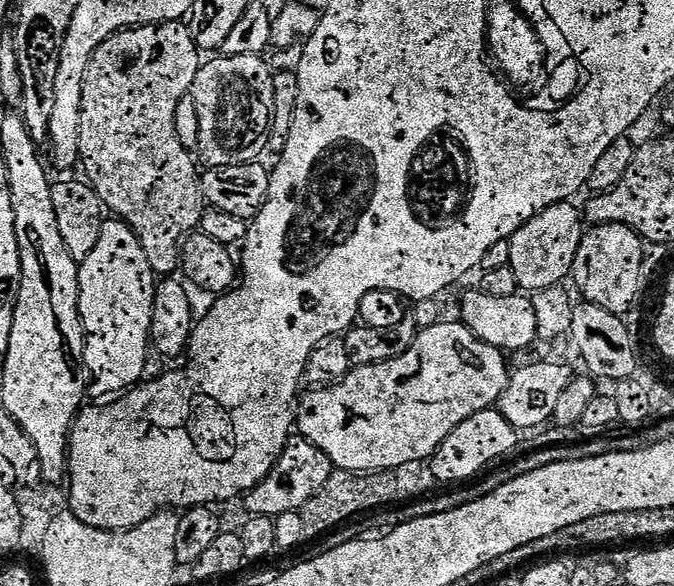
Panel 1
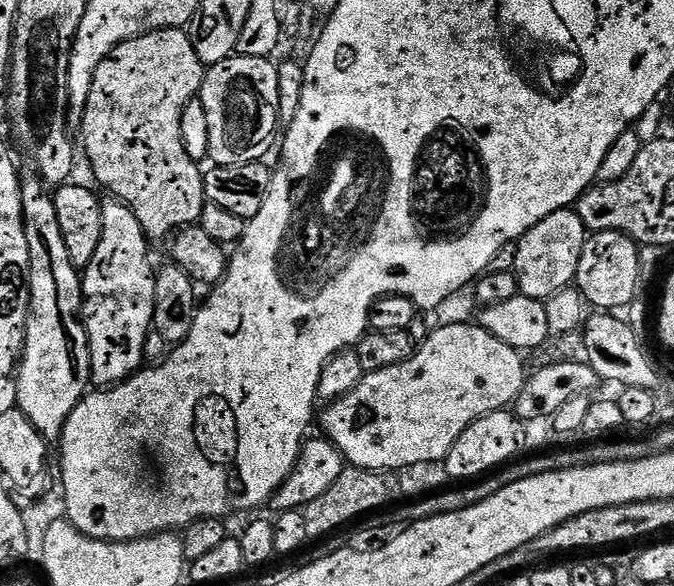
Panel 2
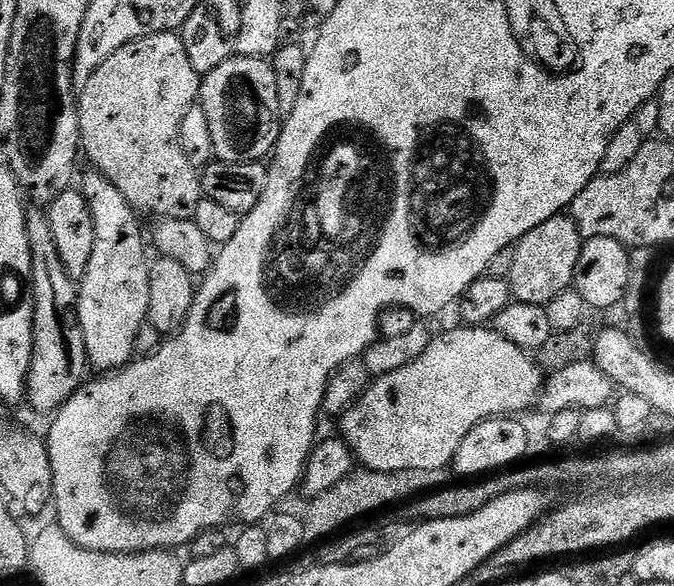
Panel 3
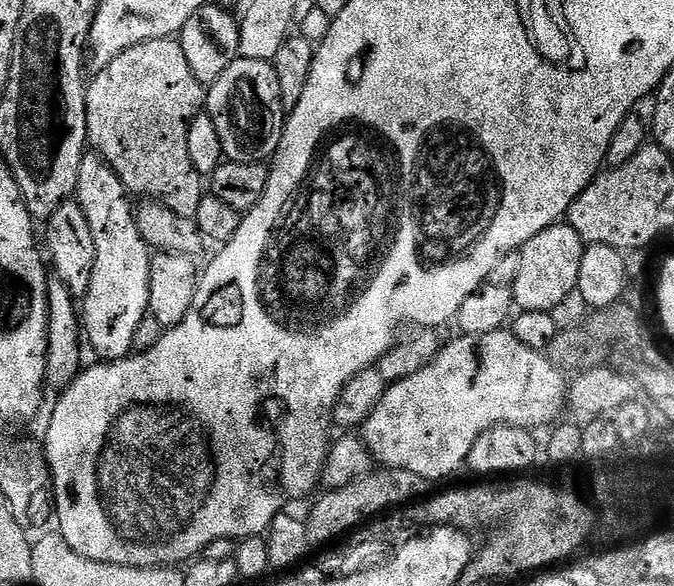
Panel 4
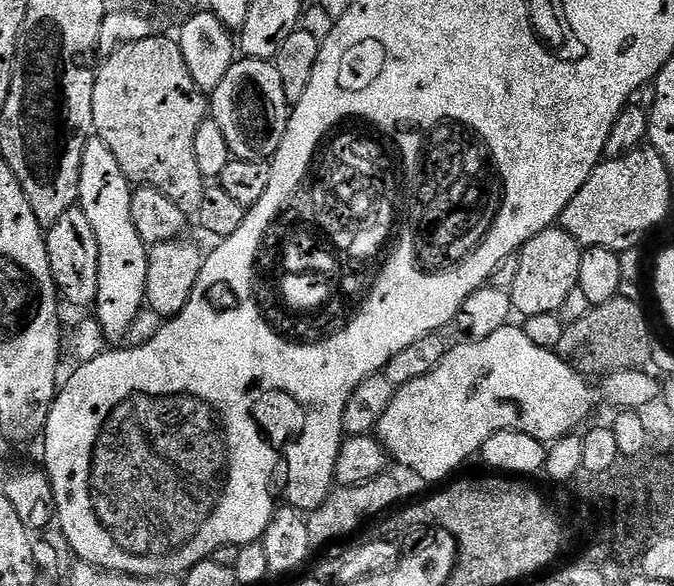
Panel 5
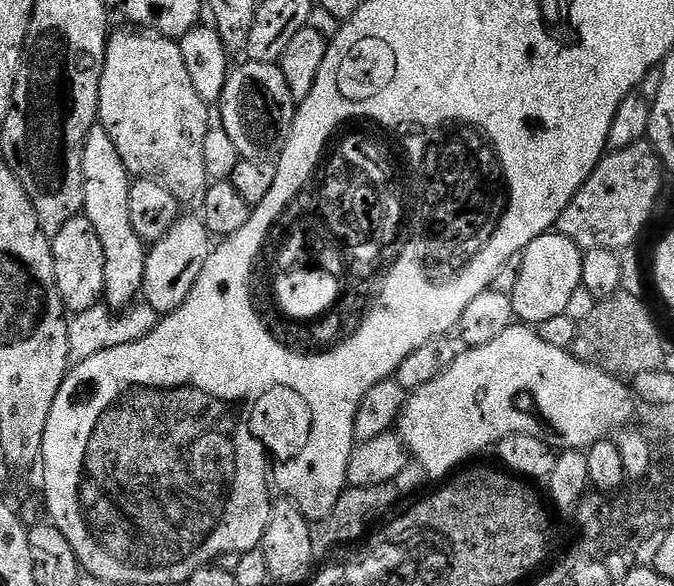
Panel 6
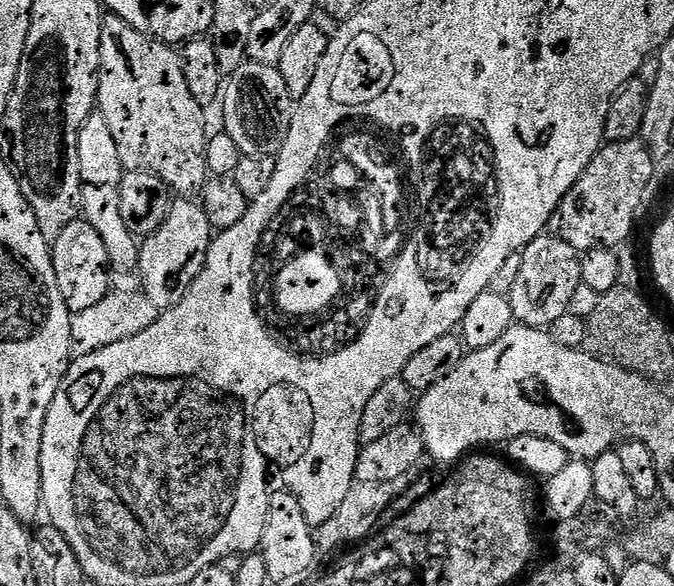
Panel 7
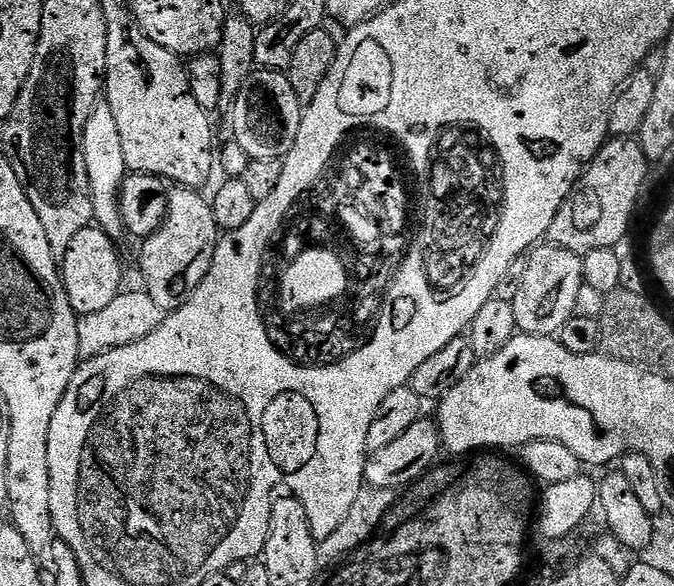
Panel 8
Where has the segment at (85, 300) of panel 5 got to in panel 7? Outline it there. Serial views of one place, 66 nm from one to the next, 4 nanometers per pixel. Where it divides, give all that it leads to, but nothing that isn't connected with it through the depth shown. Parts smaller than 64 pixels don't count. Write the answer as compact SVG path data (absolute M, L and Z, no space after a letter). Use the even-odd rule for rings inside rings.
M83 218L69 219L66 230L58 234L58 238L51 241L52 261L54 262L54 278L58 278L58 290L62 290L62 298L66 298L66 306L71 312L87 310L106 298L110 291L108 283L114 279L110 271L106 242L90 226L90 222Z

